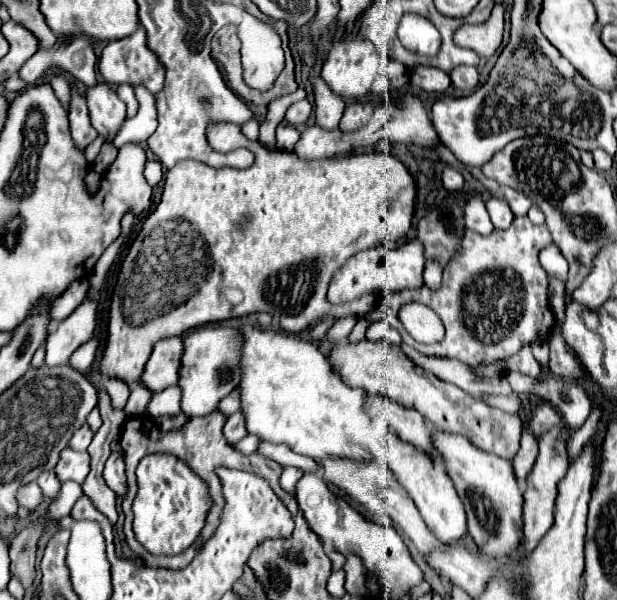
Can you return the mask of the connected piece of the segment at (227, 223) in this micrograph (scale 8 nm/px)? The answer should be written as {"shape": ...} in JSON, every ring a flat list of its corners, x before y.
{"shape":[[235,123,213,125,207,137,215,137,213,149,221,153,239,147,251,149,255,153,255,163,245,171,231,167,215,169,197,161,181,161,169,169,161,203,147,217,131,243,113,289,109,339,101,361,101,373,109,377,119,377,127,383,137,381,157,339,181,335,203,323,267,311,279,319,283,331,301,333,327,315,335,319,349,315,367,317,379,299,377,291,333,305,327,301,327,287,349,257,381,243,397,243,405,239,411,229,417,183,399,159,375,151,369,155,361,153,305,161,293,151,269,149,261,145,261,141,251,141]]}

